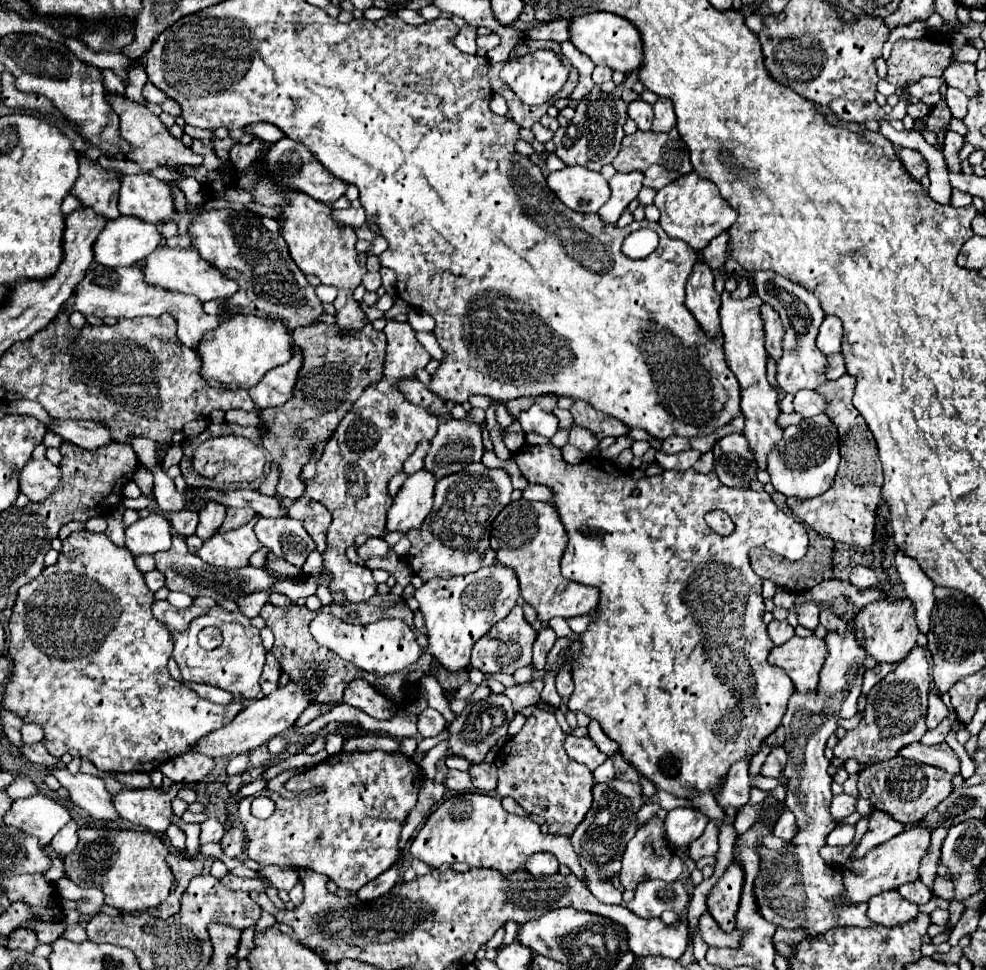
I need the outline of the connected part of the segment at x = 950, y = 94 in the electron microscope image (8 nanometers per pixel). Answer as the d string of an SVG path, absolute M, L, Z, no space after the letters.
M948 88L946 90L946 102L948 102L948 108L952 112L954 118L964 118L966 114L966 108L968 108L968 96L956 88Z

